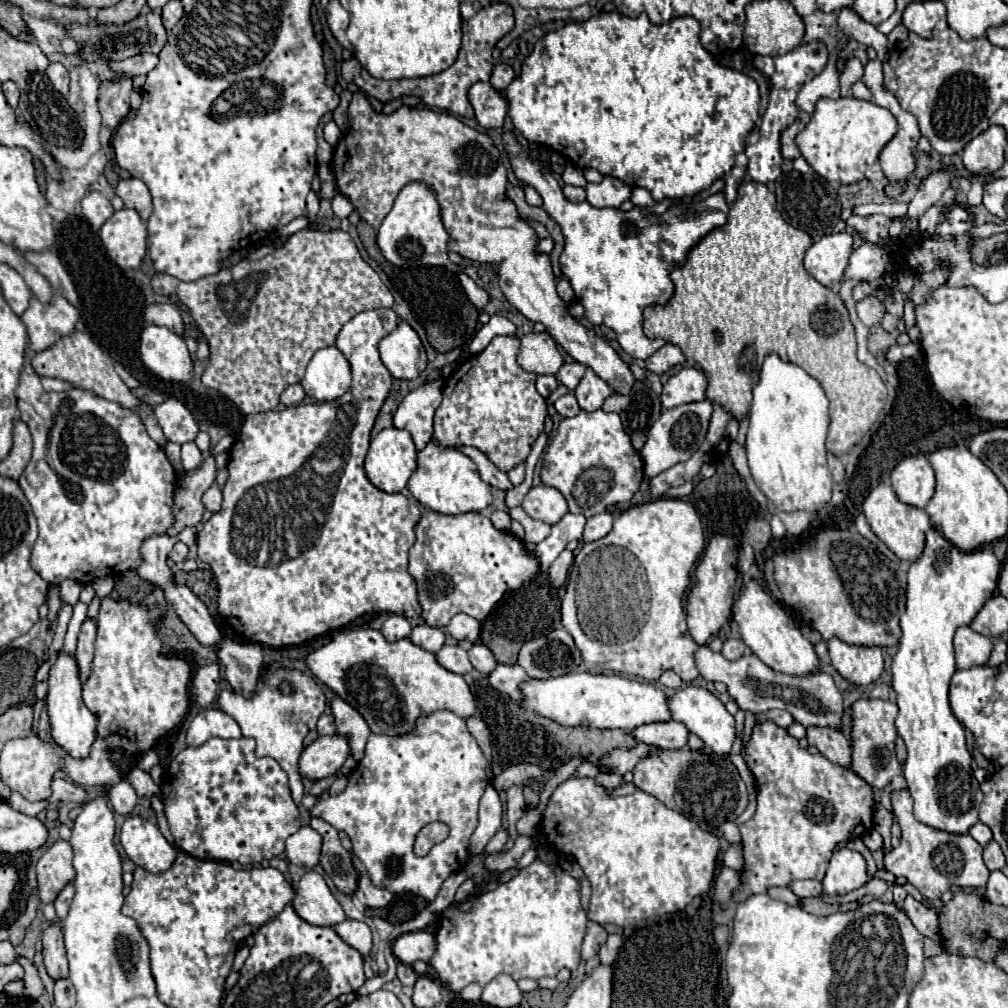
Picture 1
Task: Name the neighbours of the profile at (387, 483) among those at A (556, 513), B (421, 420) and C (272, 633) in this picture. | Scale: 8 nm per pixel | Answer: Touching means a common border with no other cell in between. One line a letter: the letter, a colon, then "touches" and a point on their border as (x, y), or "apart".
A: apart
B: touches (409, 433)
C: touches (369, 479)

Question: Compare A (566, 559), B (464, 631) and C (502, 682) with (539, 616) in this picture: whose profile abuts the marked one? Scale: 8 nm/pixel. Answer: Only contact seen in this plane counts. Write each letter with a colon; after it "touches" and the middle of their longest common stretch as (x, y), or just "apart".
A: touches (546, 577)
B: touches (480, 630)
C: touches (506, 664)

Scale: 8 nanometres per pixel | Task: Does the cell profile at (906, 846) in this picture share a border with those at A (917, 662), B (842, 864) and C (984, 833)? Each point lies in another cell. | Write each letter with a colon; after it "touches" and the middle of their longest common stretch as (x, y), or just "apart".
A: touches (929, 825)
B: apart
C: touches (975, 840)

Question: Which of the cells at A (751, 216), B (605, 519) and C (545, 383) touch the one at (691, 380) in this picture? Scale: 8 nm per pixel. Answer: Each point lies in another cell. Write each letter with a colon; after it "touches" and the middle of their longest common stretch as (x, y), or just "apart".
A: touches (703, 375)
B: apart
C: apart

